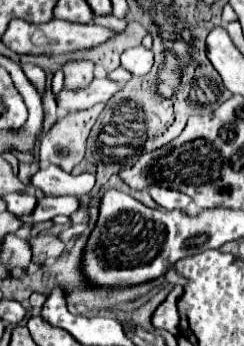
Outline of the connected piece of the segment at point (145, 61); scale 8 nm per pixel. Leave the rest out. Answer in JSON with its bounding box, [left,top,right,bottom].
[122,47,154,75]

